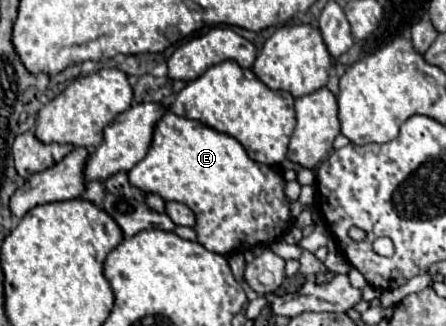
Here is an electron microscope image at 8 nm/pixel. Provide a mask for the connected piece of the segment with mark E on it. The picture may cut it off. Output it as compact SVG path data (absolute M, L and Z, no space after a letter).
M168 111L154 133L152 145L146 153L146 157L134 165L128 171L130 183L146 193L156 193L164 201L178 201L186 203L196 213L196 235L198 241L214 251L214 253L244 253L250 249L250 233L252 233L252 247L270 245L278 235L286 233L292 227L292 215L290 215L290 199L284 195L286 179L280 173L280 167L268 167L252 161L246 153L246 149L230 135L220 133L212 127L206 127L200 121L178 117L172 111Z

